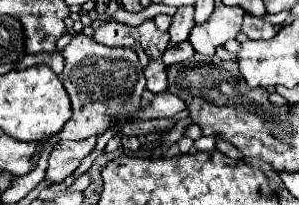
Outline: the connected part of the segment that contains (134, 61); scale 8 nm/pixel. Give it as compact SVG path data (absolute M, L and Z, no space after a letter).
M77 34L65 50L61 50L65 58L65 68L61 72L61 82L71 98L73 116L59 132L59 138L85 140L89 136L101 136L113 126L121 126L131 122L141 110L141 94L145 90L143 66L133 48L123 48L123 58L119 58L121 50L107 48L95 44L93 38L85 34Z

